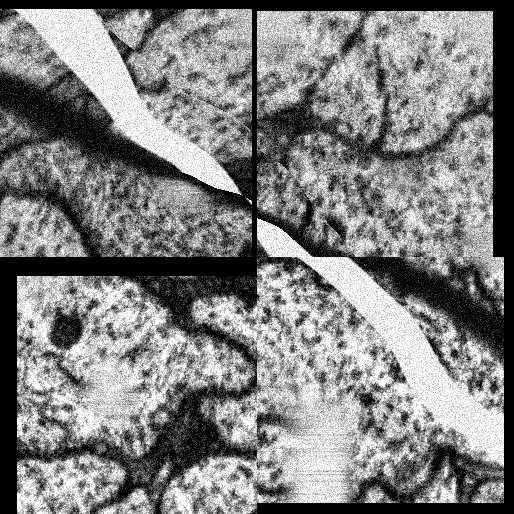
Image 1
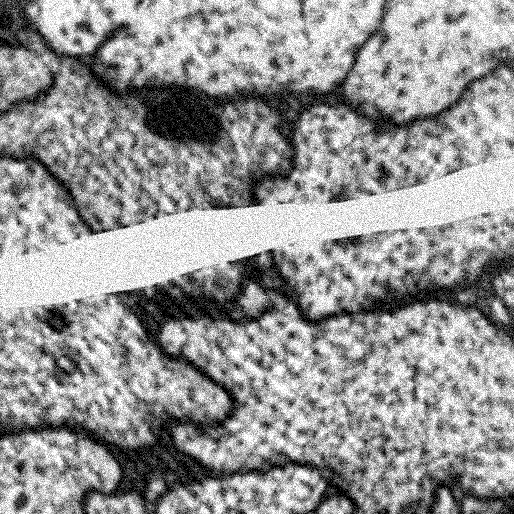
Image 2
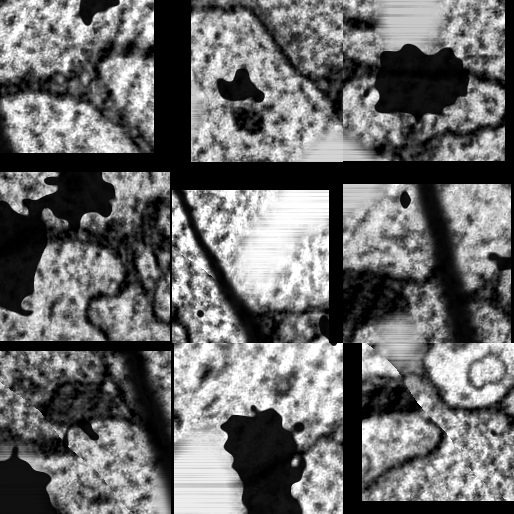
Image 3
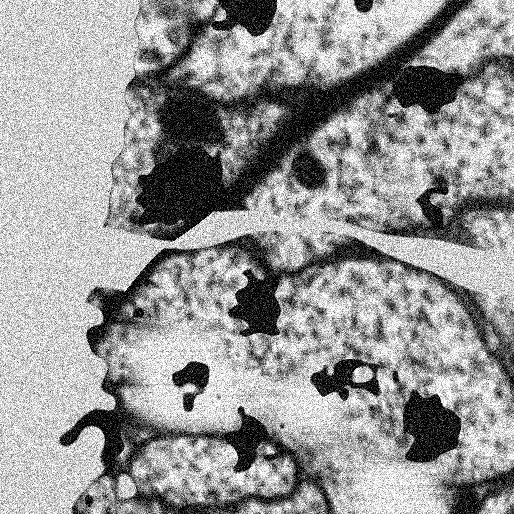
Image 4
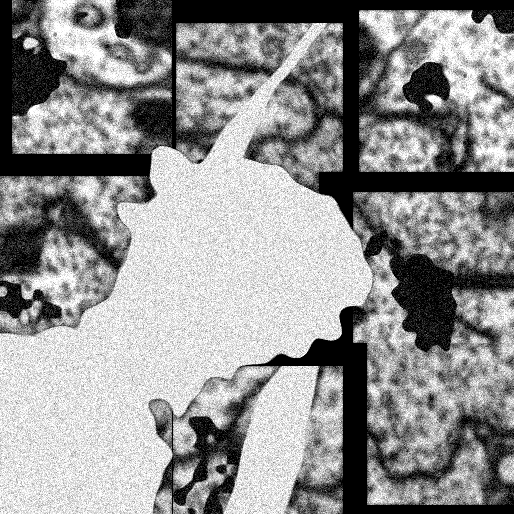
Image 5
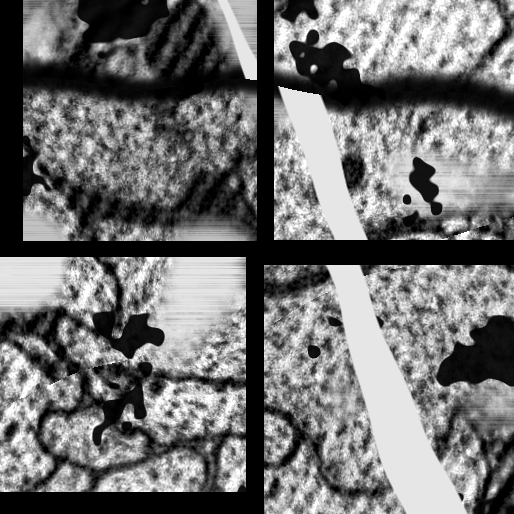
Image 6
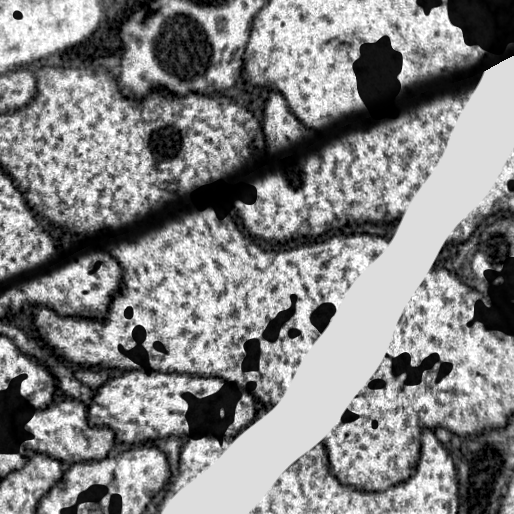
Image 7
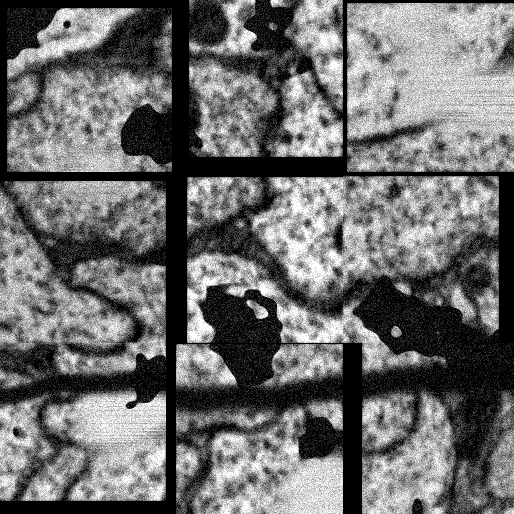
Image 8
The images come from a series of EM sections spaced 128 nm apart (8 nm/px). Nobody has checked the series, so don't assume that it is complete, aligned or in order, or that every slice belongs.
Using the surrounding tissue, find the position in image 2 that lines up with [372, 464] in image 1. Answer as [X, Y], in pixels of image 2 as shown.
[382, 496]

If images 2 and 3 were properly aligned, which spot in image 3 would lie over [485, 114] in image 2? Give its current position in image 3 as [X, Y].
[304, 484]

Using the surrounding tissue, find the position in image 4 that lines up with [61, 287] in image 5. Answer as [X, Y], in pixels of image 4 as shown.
[204, 301]

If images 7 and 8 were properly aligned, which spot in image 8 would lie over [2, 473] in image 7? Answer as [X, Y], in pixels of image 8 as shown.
[33, 471]

